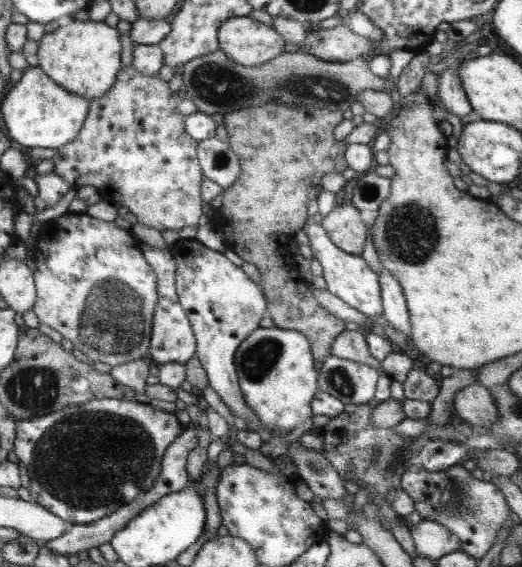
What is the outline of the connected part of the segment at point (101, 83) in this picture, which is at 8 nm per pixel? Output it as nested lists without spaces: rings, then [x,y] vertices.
[[[90,19],[62,21],[56,30],[39,39],[36,55],[37,66],[52,82],[68,94],[85,97],[87,101],[107,93],[122,66],[118,32],[103,21]]]

